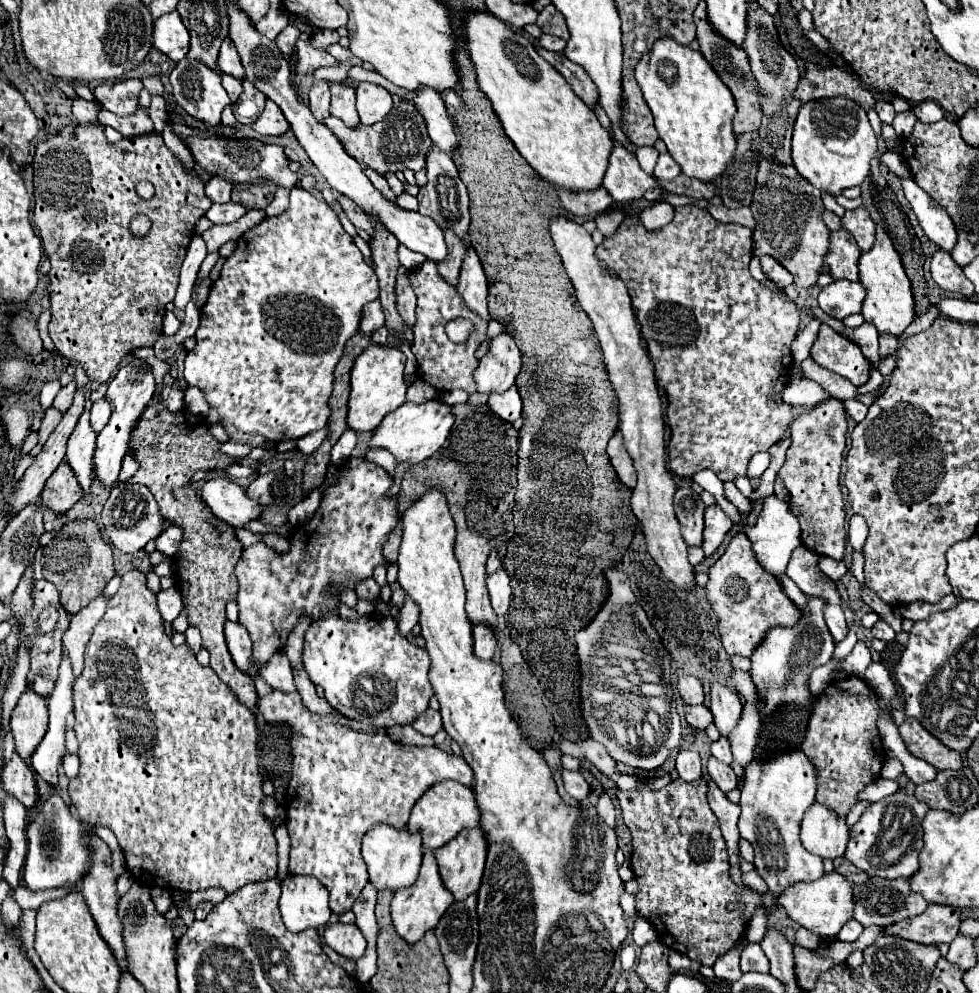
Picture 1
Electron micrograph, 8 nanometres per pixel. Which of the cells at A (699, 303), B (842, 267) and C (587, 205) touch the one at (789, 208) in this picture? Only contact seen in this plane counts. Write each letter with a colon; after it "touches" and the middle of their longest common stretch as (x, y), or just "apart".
A: touches (752, 242)
B: touches (827, 250)
C: apart

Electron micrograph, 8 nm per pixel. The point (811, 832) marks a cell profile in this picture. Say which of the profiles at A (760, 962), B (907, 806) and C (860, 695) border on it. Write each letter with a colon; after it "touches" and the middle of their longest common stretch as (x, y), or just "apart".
A: apart
B: touches (847, 842)
C: touches (831, 809)

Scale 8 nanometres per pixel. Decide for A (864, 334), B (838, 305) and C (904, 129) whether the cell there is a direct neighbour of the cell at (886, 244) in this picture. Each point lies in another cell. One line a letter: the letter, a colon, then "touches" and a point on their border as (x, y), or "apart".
A: touches (873, 325)
B: touches (865, 294)
C: apart

